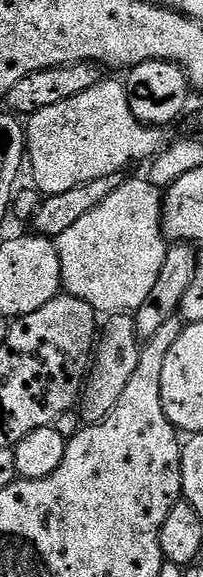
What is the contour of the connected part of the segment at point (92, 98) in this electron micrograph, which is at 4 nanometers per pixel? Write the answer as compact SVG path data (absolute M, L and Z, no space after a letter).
M122 81L98 82L89 92L81 92L81 96L72 96L70 100L61 100L61 104L52 104L49 108L41 108L41 112L30 115L26 119L27 158L29 159L29 174L35 177L34 185L44 195L69 192L86 182L99 180L101 177L123 174L126 166L134 162L150 163L152 159L163 153L164 131L159 128L145 126L133 116L129 109L127 88Z

